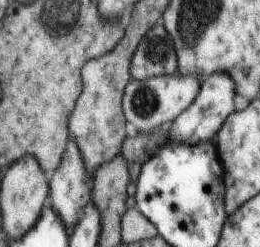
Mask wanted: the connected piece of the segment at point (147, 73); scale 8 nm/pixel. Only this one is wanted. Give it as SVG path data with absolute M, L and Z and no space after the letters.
M162 24L152 26L135 50L131 62L131 79L141 81L157 75L173 75L177 69L177 55L166 28Z

